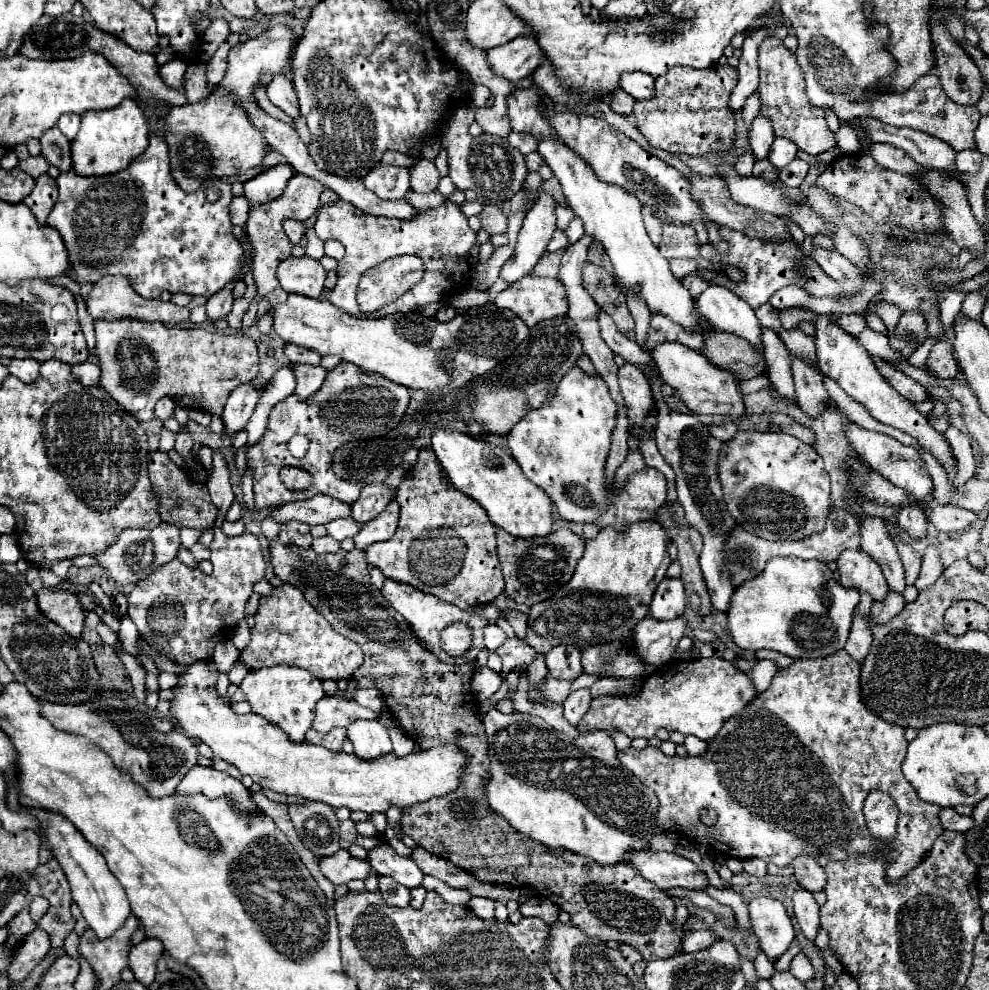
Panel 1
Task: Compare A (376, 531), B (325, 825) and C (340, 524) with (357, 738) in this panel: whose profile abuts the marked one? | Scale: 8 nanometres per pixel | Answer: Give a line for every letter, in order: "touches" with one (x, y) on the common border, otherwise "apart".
A: apart
B: apart
C: apart

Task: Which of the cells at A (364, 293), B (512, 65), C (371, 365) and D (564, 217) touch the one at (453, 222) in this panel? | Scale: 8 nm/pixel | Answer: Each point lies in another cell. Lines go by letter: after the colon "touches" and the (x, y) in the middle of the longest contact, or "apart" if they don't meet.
A: touches (380, 263)
B: apart
C: touches (345, 311)
D: apart

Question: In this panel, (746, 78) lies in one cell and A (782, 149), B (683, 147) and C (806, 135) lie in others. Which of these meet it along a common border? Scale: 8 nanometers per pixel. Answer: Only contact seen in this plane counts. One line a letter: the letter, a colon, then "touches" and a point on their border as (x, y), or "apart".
A: apart
B: touches (731, 92)
C: touches (758, 62)

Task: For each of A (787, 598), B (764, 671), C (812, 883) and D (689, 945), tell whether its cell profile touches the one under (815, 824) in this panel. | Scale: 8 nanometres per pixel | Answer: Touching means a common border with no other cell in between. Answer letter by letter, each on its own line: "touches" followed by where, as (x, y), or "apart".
A: touches (820, 657)
B: touches (770, 682)
C: touches (804, 854)
D: apart

